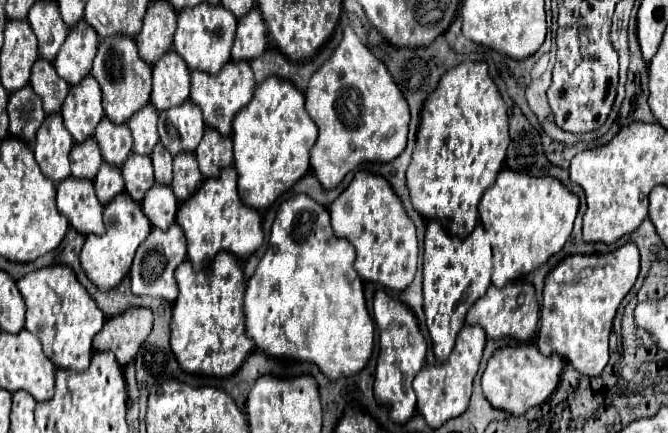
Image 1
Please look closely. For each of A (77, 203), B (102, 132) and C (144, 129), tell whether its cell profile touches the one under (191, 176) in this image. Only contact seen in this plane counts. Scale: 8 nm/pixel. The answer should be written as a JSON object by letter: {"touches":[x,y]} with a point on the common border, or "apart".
{"A":"apart","B":"apart","C":"apart"}

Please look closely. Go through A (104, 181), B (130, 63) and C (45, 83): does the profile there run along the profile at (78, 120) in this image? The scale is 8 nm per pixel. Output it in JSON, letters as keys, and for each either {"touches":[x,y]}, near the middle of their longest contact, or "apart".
{"A":"apart","B":{"touches":[100,91]},"C":{"touches":[64,99]}}

